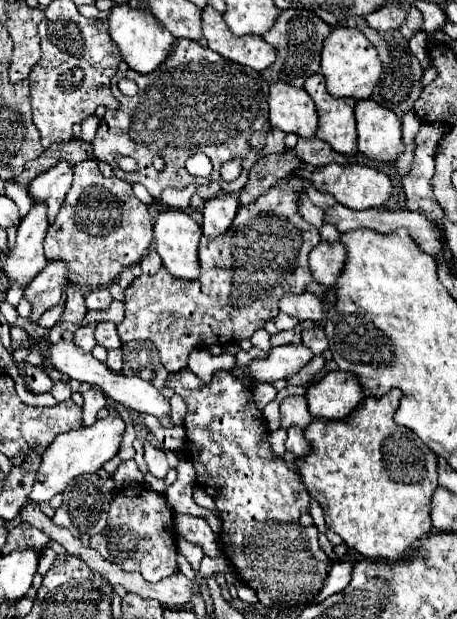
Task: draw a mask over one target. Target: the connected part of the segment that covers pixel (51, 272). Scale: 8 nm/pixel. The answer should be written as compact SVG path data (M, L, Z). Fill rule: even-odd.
M50 261L46 269L32 279L32 283L24 289L24 299L28 299L32 305L32 323L36 323L46 309L52 309L60 303L66 283L66 265L62 261Z

